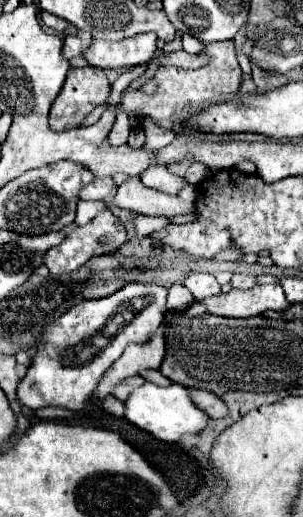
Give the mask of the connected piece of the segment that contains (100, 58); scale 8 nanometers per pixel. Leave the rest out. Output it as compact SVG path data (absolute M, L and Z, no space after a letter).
M141 33L121 41L101 41L95 39L91 47L83 53L89 65L99 69L115 69L115 67L135 67L149 63L157 51L157 35Z

